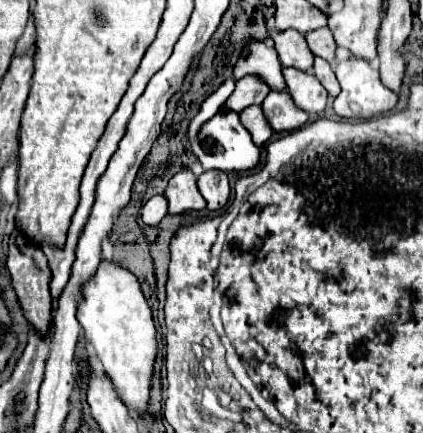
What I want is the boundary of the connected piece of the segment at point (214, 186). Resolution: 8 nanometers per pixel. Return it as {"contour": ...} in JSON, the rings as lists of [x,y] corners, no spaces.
{"contour":[[[205,171],[197,179],[197,187],[207,201],[209,211],[221,209],[229,199],[229,179],[225,171]]]}

